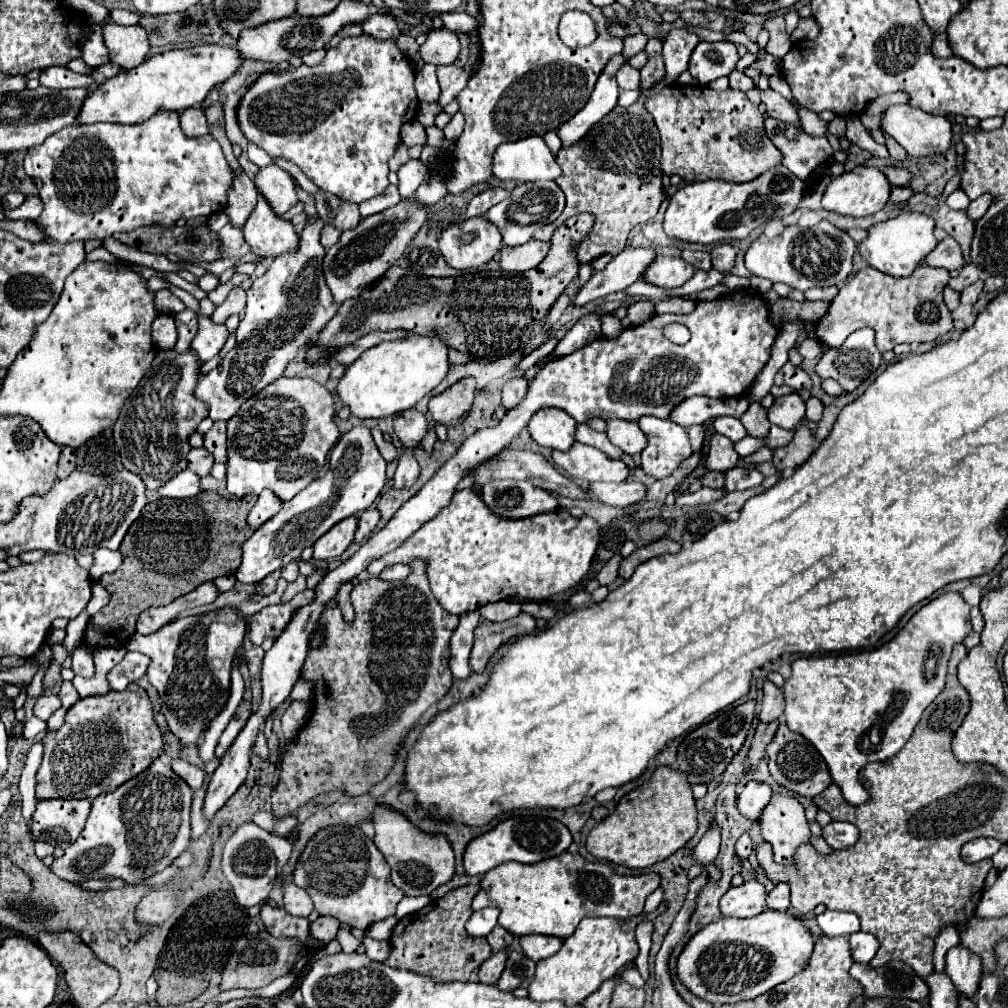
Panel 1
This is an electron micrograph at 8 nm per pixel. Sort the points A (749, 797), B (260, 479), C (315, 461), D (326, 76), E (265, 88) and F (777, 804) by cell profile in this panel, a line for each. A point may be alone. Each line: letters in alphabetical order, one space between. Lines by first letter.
A
B C
D E
F

